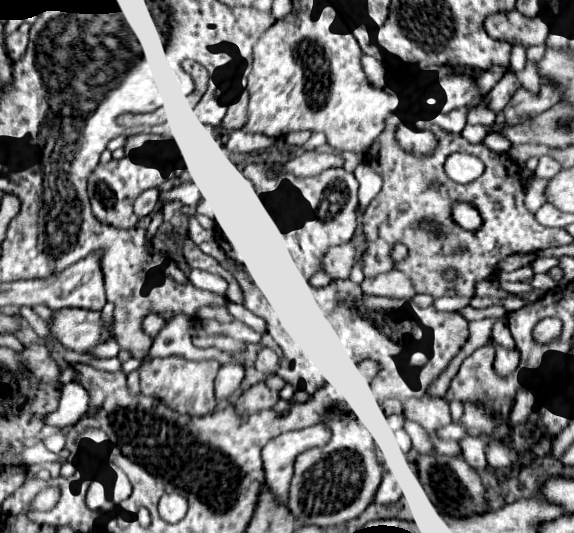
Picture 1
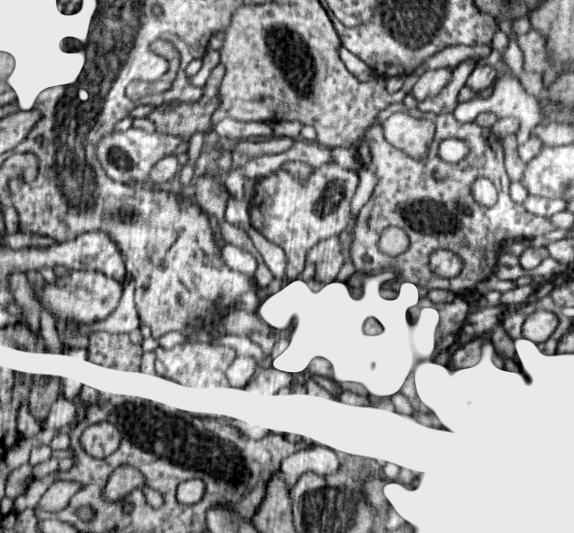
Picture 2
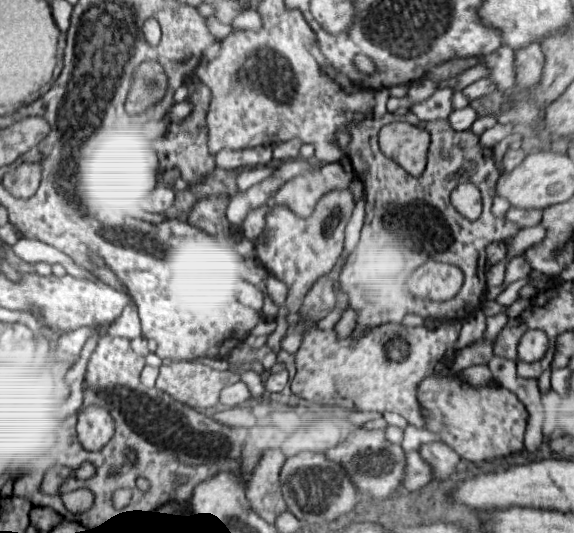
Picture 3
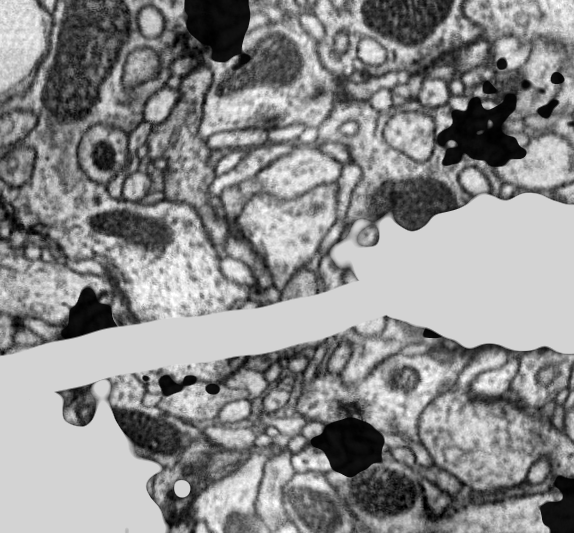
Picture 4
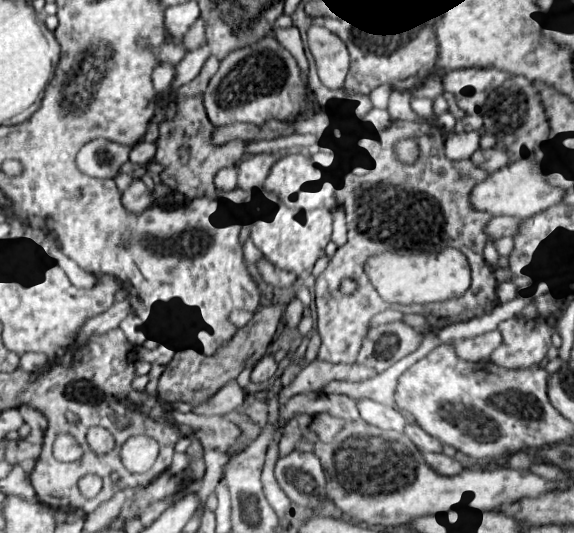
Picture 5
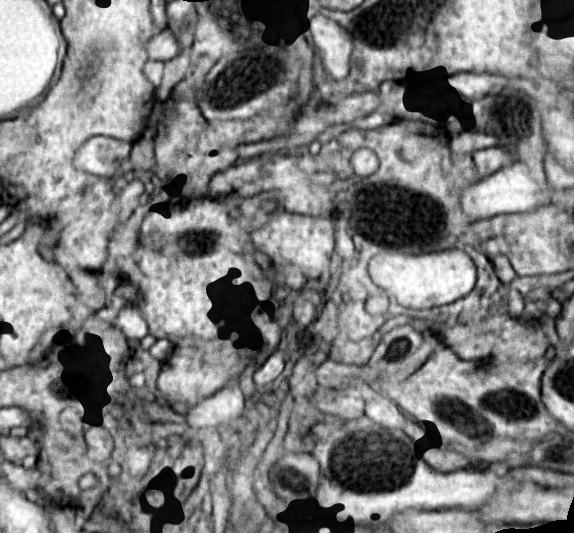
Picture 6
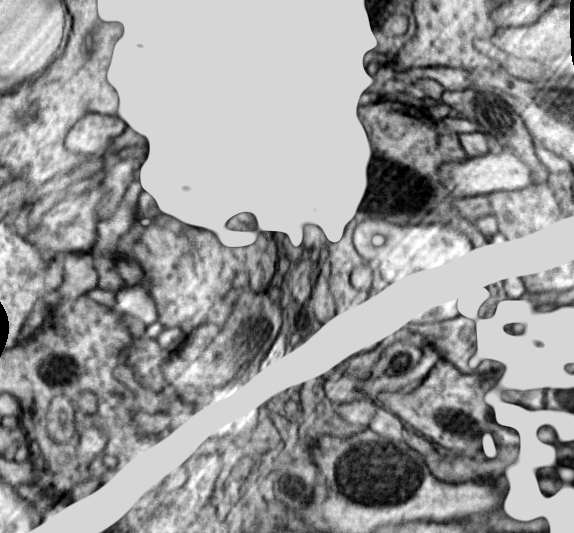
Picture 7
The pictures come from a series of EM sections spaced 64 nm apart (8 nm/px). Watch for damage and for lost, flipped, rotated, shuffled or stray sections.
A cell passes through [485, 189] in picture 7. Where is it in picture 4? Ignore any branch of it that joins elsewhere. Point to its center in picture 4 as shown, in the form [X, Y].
[549, 162]

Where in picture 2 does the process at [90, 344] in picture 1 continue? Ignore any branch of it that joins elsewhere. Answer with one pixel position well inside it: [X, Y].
[88, 298]

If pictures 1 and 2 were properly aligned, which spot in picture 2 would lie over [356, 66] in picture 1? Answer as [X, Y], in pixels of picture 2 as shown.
[345, 67]

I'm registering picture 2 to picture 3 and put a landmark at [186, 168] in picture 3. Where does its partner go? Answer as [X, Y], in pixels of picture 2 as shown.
[187, 137]

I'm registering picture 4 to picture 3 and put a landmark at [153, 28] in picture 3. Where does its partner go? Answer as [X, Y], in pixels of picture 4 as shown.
[156, 16]

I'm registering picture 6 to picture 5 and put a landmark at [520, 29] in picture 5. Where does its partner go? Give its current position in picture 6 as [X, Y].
[524, 34]

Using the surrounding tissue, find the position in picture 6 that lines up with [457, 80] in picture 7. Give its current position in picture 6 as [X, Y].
[479, 87]

